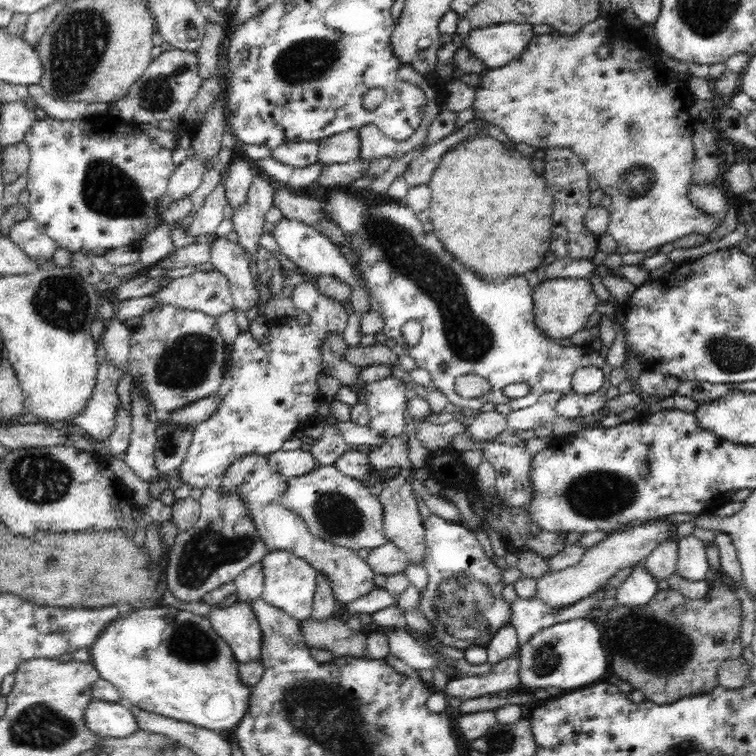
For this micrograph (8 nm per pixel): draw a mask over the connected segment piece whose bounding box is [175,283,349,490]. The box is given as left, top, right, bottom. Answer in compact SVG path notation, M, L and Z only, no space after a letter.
M300 283L293 288L290 296L296 308L310 316L310 324L300 326L294 316L268 320L268 331L270 332L268 332L267 343L263 345L258 343L248 331L238 334L233 341L233 347L229 349L232 363L225 372L225 377L217 392L219 398L217 409L215 413L194 428L186 458L175 471L184 484L202 490L216 477L224 475L224 472L238 458L244 458L250 454L261 454L262 456L272 454L276 450L280 450L284 442L292 437L296 430L319 422L316 408L321 401L329 399L329 395L318 390L318 383L316 383L316 380L320 378L320 373L323 372L320 346L322 346L322 340L330 338L331 334L344 335L349 316L340 301L320 293L312 283Z

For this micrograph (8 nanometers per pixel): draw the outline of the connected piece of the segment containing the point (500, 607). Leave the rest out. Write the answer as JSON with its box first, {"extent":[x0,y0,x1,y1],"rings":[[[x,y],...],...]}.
{"extent":[418,513,511,651],"rings":[[[432,513],[425,524],[426,557],[424,567],[428,571],[428,586],[420,593],[420,608],[418,609],[430,621],[434,634],[430,640],[444,645],[450,645],[465,651],[472,644],[483,647],[492,635],[501,627],[511,624],[510,604],[501,596],[505,588],[501,576],[504,570],[498,568],[496,560],[490,561],[478,538],[468,528],[447,522],[447,519]]]}

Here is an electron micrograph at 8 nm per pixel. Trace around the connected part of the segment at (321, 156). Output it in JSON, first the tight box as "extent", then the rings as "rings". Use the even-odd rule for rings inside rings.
{"extent":[318,130,360,164],"rings":[[[348,130],[319,140],[318,143],[318,160],[322,164],[346,164],[346,162],[359,159],[360,139],[358,130]]]}

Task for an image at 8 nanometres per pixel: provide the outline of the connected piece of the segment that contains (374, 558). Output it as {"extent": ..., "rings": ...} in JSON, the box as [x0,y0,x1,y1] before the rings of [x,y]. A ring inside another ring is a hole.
{"extent":[366,542,409,577],"rings":[[[392,542],[371,550],[366,562],[376,575],[386,575],[387,577],[405,572],[409,565],[404,551]]]}

